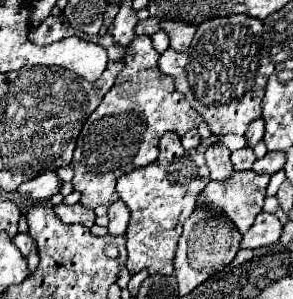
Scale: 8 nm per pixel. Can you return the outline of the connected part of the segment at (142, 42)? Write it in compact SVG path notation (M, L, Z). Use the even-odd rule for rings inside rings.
M135 36L127 48L125 66L115 80L115 86L105 94L99 108L87 118L81 136L77 138L77 148L73 156L75 178L73 186L83 194L81 204L95 210L97 206L109 206L119 196L115 192L115 182L121 174L131 172L139 166L147 166L157 160L159 138L167 131L183 136L191 128L197 128L203 122L203 116L195 112L185 96L177 90L173 80L165 76L159 66L159 52L153 48L149 36ZM115 116L115 118L111 118ZM133 116L135 124L125 122L125 128L119 128L117 120ZM93 138L93 140L91 140ZM79 170L79 172L77 172Z

